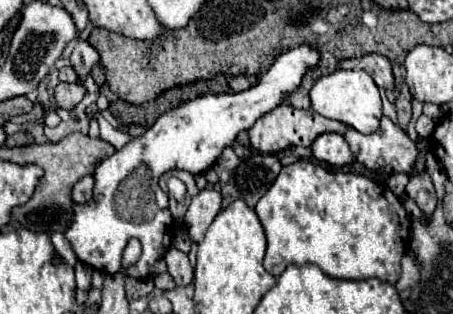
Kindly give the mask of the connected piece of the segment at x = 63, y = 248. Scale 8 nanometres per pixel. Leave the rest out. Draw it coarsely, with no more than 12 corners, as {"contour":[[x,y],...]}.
{"contour":[[53,232],[50,237],[56,252],[69,266],[77,258],[63,233]]}

